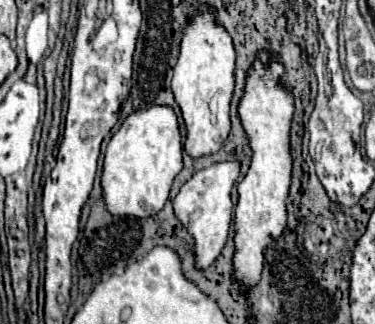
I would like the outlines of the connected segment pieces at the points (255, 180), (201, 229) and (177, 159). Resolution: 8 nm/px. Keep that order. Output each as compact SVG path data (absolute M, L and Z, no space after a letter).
M254 63L248 73L246 91L238 105L238 115L242 119L244 131L250 135L250 147L252 147L252 163L246 173L246 177L238 183L238 205L236 205L236 255L234 255L234 279L238 279L244 287L250 287L250 283L258 283L262 273L262 261L264 261L264 249L282 235L282 227L286 227L286 197L290 187L290 171L292 171L292 157L290 157L290 121L294 115L294 99L290 95L288 87L282 87L278 83L278 77L282 75L284 67L280 63L262 65Z
M218 161L210 167L204 167L188 179L176 199L174 199L174 213L186 225L196 241L196 263L198 267L206 269L210 263L216 261L220 251L226 245L230 233L230 219L232 219L232 187L240 175L238 161Z
M150 105L132 111L112 135L104 153L102 191L112 215L156 215L170 193L174 177L182 171L182 139L172 107Z

